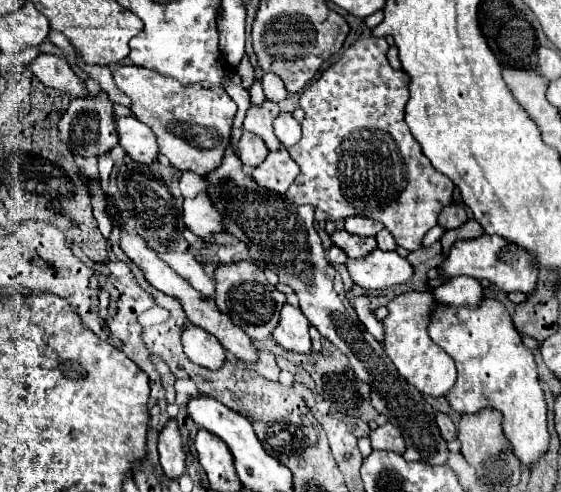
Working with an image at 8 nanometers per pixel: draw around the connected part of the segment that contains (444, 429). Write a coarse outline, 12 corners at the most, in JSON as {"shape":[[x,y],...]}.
{"shape":[[438,412],[438,424],[442,436],[448,442],[456,438],[456,426],[448,414]]}

